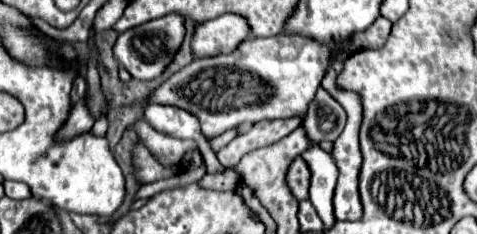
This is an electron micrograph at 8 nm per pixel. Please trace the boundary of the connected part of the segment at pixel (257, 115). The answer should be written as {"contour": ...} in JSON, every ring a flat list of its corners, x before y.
{"contour":[[379,16,377,22,373,22,367,30,353,34,349,42,343,42,337,50,311,42,301,34,281,32,271,38,247,38,235,52,227,56,193,60,165,84,161,84,151,94,151,102,179,106,195,114,207,140,213,140,243,122,257,124,263,118,305,118,307,106,315,98,335,56,345,50,353,54,357,50,381,48,389,32,391,22]]}

